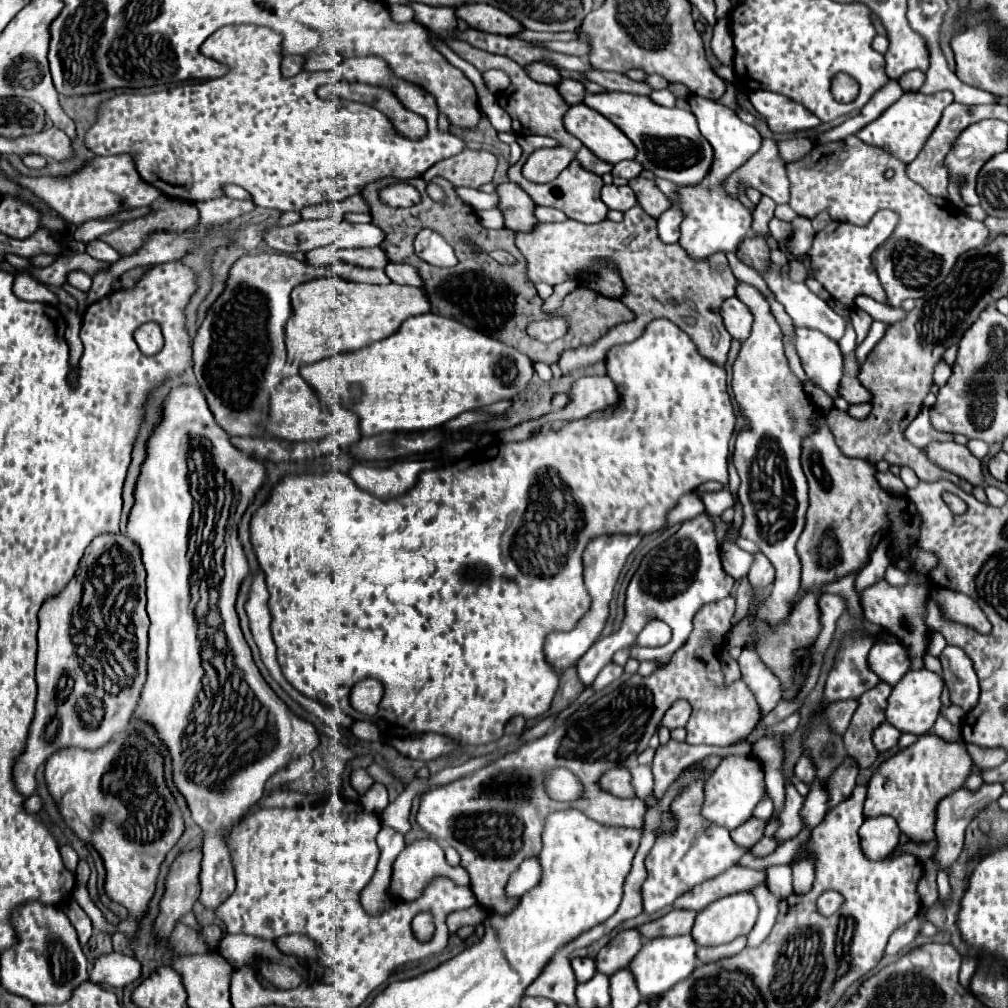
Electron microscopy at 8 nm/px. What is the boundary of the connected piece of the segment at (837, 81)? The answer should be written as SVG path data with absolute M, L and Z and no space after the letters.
M838 74L834 78L834 84L832 84L832 92L834 92L834 98L838 102L852 102L858 94L858 84L846 76L846 74Z

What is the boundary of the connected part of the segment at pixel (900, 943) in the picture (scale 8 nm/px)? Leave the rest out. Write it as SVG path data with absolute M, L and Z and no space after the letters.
M912 918L908 924L904 924L902 928L898 928L898 930L890 936L890 942L888 942L888 946L886 946L886 954L890 954L890 956L898 954L904 946L912 944L918 934L920 934L920 920L918 920L918 918Z

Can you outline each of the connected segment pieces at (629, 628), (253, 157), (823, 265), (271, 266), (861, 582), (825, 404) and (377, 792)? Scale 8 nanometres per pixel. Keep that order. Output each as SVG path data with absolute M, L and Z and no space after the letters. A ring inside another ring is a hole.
M706 512L682 522L680 530L668 538L668 546L662 546L662 560L660 550L650 550L640 568L636 570L628 590L626 590L626 616L622 622L622 628L614 634L610 634L604 640L594 642L594 646L580 658L576 664L578 678L584 684L592 684L598 672L612 662L612 656L622 650L630 648L630 656L644 656L644 660L654 660L658 666L666 666L674 652L684 646L692 632L692 618L694 614L708 602L716 602L720 598L726 598L732 592L734 578L728 576L720 562L720 544L716 540L714 524ZM650 620L662 620L670 624L672 628L672 640L662 648L638 648L634 646L636 636Z
M236 24L236 26L224 26L220 30L216 30L202 46L200 46L202 54L204 56L210 56L222 64L228 66L228 74L222 76L222 78L216 78L216 80L208 80L208 82L194 81L194 83L187 81L179 84L163 84L153 87L145 88L132 88L130 93L125 90L124 93L116 94L104 102L100 102L98 110L96 110L96 122L86 130L86 136L84 136L84 146L94 152L94 154L130 154L132 160L134 160L134 166L140 174L140 178L144 182L148 182L150 186L154 186L156 190L160 190L164 196L170 196L170 198L180 198L180 200L188 200L188 202L200 202L200 200L212 200L212 198L220 198L224 196L222 188L226 184L236 184L236 186L242 186L244 190L248 190L254 198L254 204L256 206L262 206L262 208L276 208L276 210L302 210L306 206L314 206L314 204L332 204L332 202L342 202L346 200L348 196L354 196L354 194L360 194L364 190L366 184L370 182L376 182L380 178L398 178L398 180L408 180L408 178L416 178L416 176L422 176L432 164L436 164L440 158L448 158L448 156L454 156L458 154L466 144L464 140L460 140L458 136L454 136L452 132L444 132L438 128L436 120L438 120L438 106L436 106L436 100L430 92L422 90L420 86L414 86L398 76L392 74L392 70L386 66L386 62L378 56L364 56L364 58L348 58L344 60L342 64L338 64L336 68L328 70L328 72L306 72L302 70L300 74L292 76L292 78L284 78L282 72L280 72L280 62L282 62L282 36L278 32L274 32L272 28L266 28L266 26L254 26L254 24ZM336 80L346 80L346 82L372 82L372 84L380 84L384 88L388 88L390 92L394 92L400 102L426 118L428 122L428 136L418 140L418 142L410 142L402 136L398 136L398 132L394 132L390 120L378 112L376 108L372 106L364 106L364 104L346 104L344 100L322 100L316 96L316 88L322 86L322 84L330 84L330 82L336 82Z
M880 210L866 226L852 226L844 222L830 222L822 232L814 236L814 244L808 252L812 268L816 270L816 280L830 292L830 296L850 308L854 308L854 298L866 294L876 302L886 302L886 292L878 280L872 264L874 250L892 234L899 222L899 216L891 210Z
M256 254L242 256L230 270L226 290L208 310L198 334L194 338L194 374L216 422L230 436L264 436L264 420L268 412L268 400L282 378L296 372L296 366L286 358L284 326L292 316L290 292L300 284L300 264L286 254Z
M880 542L878 548L874 550L874 554L872 554L868 566L864 566L862 572L858 572L858 576L856 576L856 582L854 582L856 594L860 594L866 586L884 580L886 568L890 566L890 560L888 560L886 552L888 552L888 542Z
M806 382L804 384L804 390L808 392L808 396L812 398L812 402L820 408L820 410L824 410L824 412L828 412L830 408L832 408L832 398L824 392L824 390L820 390L820 388L816 388L812 382Z
M374 784L364 796L360 796L360 802L362 802L364 810L374 812L374 814L380 814L386 808L386 804L388 804L386 788L382 784Z

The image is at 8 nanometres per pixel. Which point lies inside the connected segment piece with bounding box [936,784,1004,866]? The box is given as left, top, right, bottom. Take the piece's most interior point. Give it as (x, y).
(955, 812)

